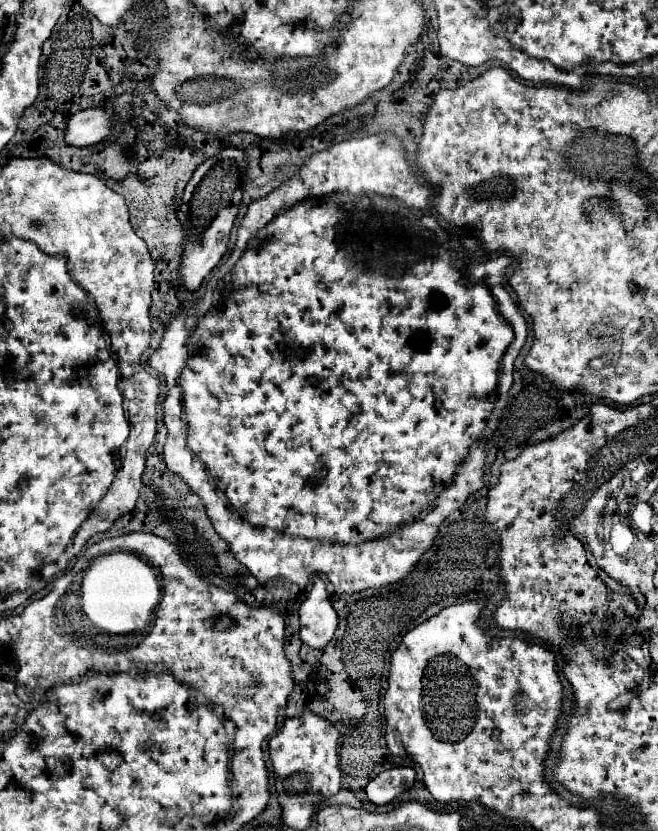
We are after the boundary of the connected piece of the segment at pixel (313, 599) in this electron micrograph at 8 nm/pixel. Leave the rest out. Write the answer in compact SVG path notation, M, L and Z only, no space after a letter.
M315 577L311 593L301 605L299 617L301 617L299 637L305 645L313 649L323 649L333 639L333 633L337 631L337 613L331 605L325 583L319 577Z

